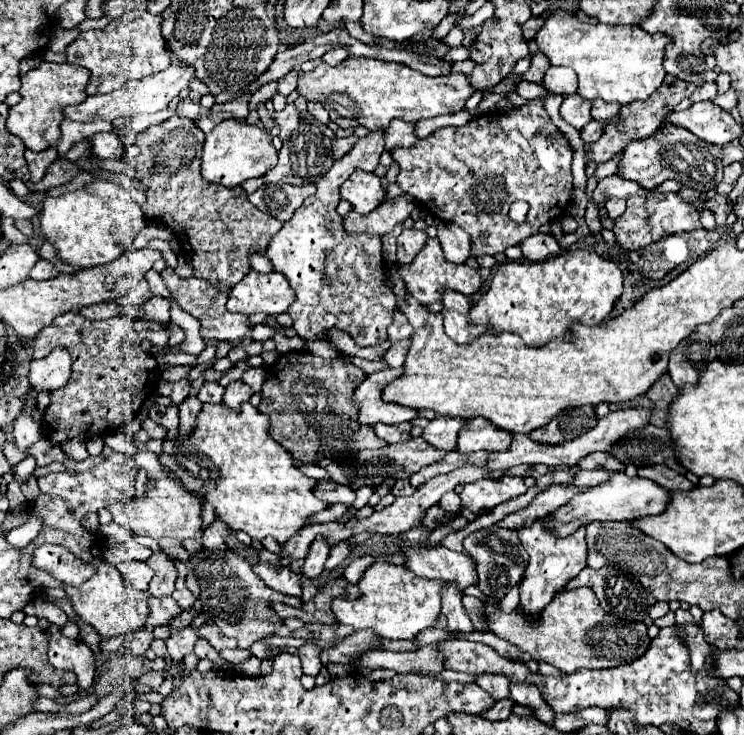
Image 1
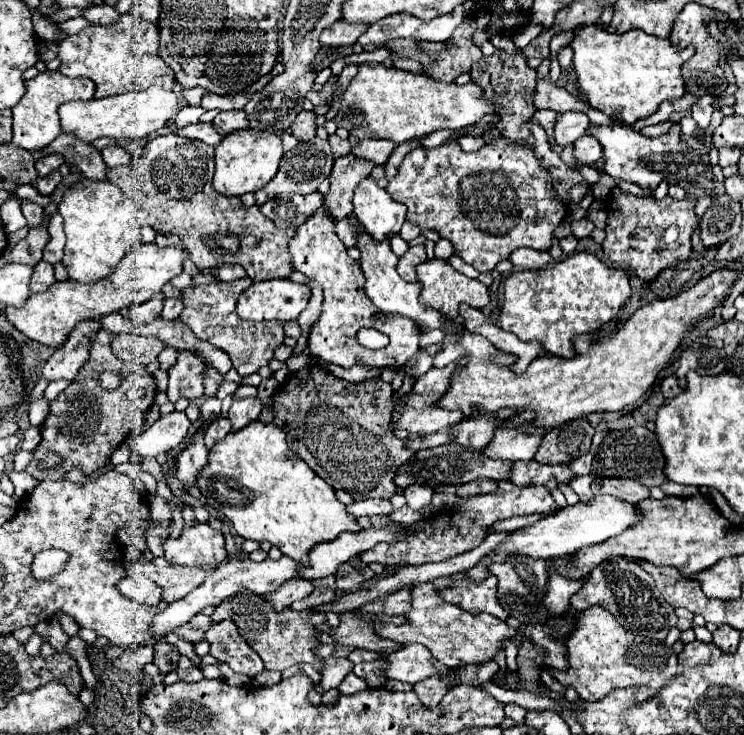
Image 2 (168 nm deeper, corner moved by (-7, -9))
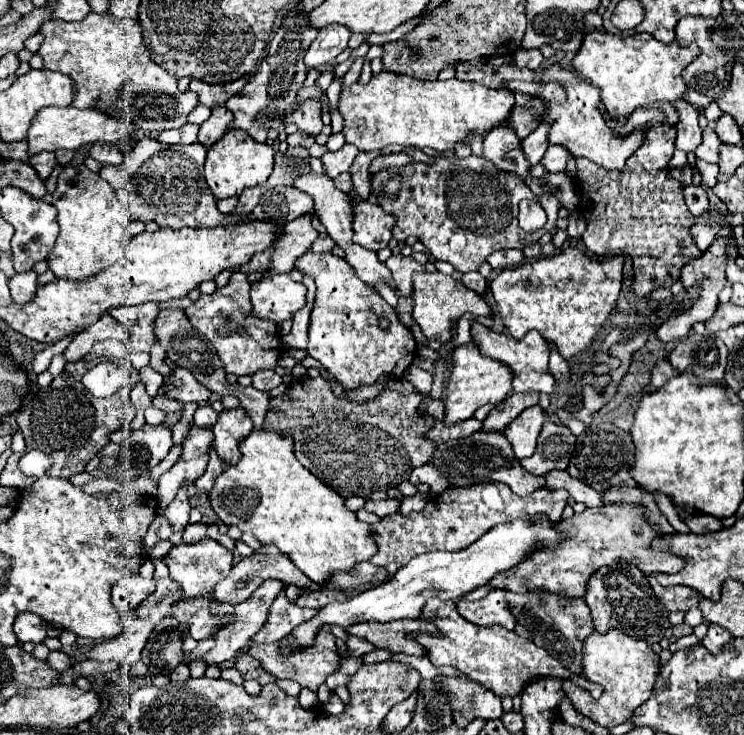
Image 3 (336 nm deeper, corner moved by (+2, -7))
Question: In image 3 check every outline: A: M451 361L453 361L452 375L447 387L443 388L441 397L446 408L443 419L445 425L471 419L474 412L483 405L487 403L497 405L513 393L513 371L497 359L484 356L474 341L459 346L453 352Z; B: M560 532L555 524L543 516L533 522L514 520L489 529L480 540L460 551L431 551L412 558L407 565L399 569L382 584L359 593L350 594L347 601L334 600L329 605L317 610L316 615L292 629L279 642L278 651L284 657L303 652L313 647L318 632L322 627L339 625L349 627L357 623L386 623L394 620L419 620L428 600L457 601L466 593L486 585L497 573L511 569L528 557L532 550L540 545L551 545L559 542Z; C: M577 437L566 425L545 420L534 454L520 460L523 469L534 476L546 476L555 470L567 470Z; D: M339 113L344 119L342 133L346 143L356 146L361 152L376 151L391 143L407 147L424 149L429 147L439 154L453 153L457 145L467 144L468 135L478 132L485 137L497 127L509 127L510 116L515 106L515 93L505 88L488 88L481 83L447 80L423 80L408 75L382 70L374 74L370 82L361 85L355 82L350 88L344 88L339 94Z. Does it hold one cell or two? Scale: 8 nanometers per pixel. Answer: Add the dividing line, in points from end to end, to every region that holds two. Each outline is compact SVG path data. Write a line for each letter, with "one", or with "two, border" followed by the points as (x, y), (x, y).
A: one
B: one
C: one
D: one

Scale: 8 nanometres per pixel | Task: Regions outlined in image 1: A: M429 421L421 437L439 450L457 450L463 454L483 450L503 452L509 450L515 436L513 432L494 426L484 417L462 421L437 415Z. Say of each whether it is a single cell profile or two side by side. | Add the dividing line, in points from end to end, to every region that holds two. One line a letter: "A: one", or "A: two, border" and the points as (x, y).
A: two, border (467, 421), (457, 436), (456, 449)

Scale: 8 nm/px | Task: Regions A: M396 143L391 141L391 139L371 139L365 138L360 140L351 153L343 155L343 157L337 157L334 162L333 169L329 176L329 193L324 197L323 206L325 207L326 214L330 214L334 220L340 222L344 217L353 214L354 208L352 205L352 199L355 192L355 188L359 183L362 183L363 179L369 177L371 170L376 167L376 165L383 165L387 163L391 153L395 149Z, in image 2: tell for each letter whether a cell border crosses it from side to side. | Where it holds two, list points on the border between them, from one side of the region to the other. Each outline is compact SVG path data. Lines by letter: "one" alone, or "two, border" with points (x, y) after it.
A: two, border (352, 151), (356, 157), (366, 158), (376, 164)

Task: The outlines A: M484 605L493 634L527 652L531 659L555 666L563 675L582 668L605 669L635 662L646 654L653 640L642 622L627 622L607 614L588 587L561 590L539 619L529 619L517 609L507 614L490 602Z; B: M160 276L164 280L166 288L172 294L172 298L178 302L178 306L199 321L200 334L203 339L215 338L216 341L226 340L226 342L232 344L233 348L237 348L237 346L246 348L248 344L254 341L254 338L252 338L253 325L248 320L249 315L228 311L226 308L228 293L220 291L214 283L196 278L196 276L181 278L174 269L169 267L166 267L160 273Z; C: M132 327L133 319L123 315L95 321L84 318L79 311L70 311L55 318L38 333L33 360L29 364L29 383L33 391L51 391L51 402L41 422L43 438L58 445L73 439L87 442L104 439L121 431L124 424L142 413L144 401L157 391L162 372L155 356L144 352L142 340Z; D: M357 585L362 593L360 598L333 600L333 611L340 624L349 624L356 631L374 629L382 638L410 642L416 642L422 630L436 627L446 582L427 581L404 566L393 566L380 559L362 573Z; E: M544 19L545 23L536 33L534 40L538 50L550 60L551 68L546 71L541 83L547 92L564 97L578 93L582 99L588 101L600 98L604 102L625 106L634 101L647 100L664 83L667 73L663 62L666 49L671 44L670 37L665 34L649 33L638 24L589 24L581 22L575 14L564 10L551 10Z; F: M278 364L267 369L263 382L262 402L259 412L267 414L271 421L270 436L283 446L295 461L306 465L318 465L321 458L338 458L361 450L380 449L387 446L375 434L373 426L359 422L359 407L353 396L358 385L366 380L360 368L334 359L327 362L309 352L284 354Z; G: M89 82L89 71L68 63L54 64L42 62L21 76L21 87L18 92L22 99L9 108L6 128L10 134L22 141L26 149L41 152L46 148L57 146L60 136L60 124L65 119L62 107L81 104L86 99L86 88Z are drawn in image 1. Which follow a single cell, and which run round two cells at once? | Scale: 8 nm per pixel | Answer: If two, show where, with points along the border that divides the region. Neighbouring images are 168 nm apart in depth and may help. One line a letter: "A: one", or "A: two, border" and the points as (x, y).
A: one
B: one
C: two, border (33, 359), (46, 355), (58, 346), (69, 353), (71, 373), (64, 385), (51, 391)
D: one
E: two, border (551, 66), (566, 65), (569, 67), (576, 77), (577, 92)
F: one
G: one

